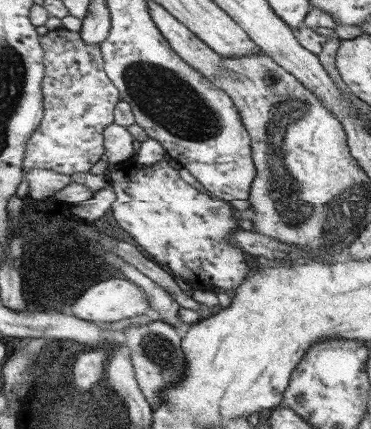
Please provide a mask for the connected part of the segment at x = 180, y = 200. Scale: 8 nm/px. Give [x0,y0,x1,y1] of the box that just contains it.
[108,158,250,291]

